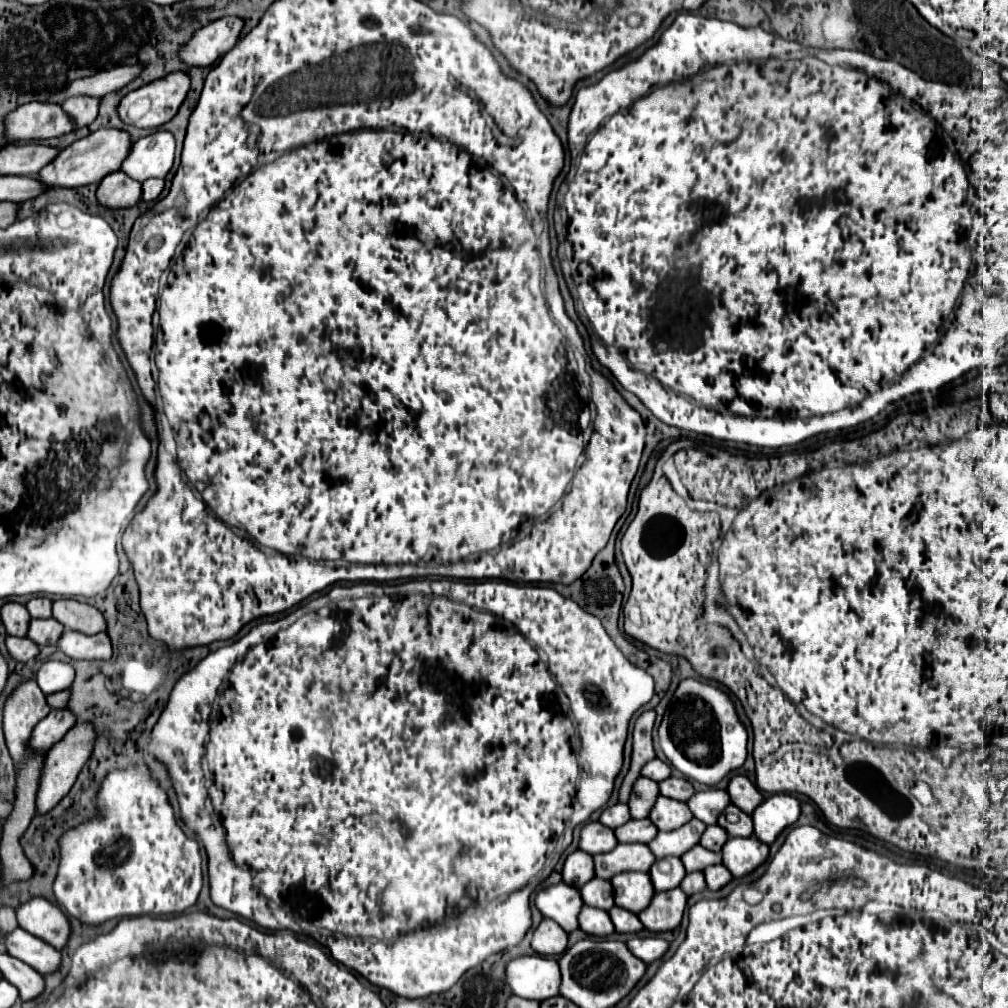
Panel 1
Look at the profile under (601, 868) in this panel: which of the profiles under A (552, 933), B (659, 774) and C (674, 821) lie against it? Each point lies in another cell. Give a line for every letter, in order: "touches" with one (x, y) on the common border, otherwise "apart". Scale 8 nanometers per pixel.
A: apart
B: apart
C: apart

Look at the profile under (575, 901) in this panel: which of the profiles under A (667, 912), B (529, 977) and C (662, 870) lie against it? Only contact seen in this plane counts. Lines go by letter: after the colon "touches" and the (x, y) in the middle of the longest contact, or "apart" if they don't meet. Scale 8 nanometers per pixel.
A: apart
B: apart
C: apart

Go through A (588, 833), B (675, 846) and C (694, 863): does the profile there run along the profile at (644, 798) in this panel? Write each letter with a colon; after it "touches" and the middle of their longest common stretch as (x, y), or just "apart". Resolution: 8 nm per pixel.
A: apart
B: apart
C: apart

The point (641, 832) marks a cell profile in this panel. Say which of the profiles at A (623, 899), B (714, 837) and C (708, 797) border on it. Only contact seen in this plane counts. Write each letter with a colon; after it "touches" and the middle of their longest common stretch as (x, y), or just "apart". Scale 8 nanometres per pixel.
A: apart
B: apart
C: apart

